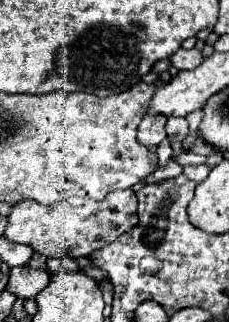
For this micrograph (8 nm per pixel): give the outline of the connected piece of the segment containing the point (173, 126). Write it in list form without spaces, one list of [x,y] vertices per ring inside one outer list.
[[[169,118],[165,130],[167,130],[167,136],[171,138],[171,142],[181,142],[189,134],[189,122],[187,122],[187,118]]]

